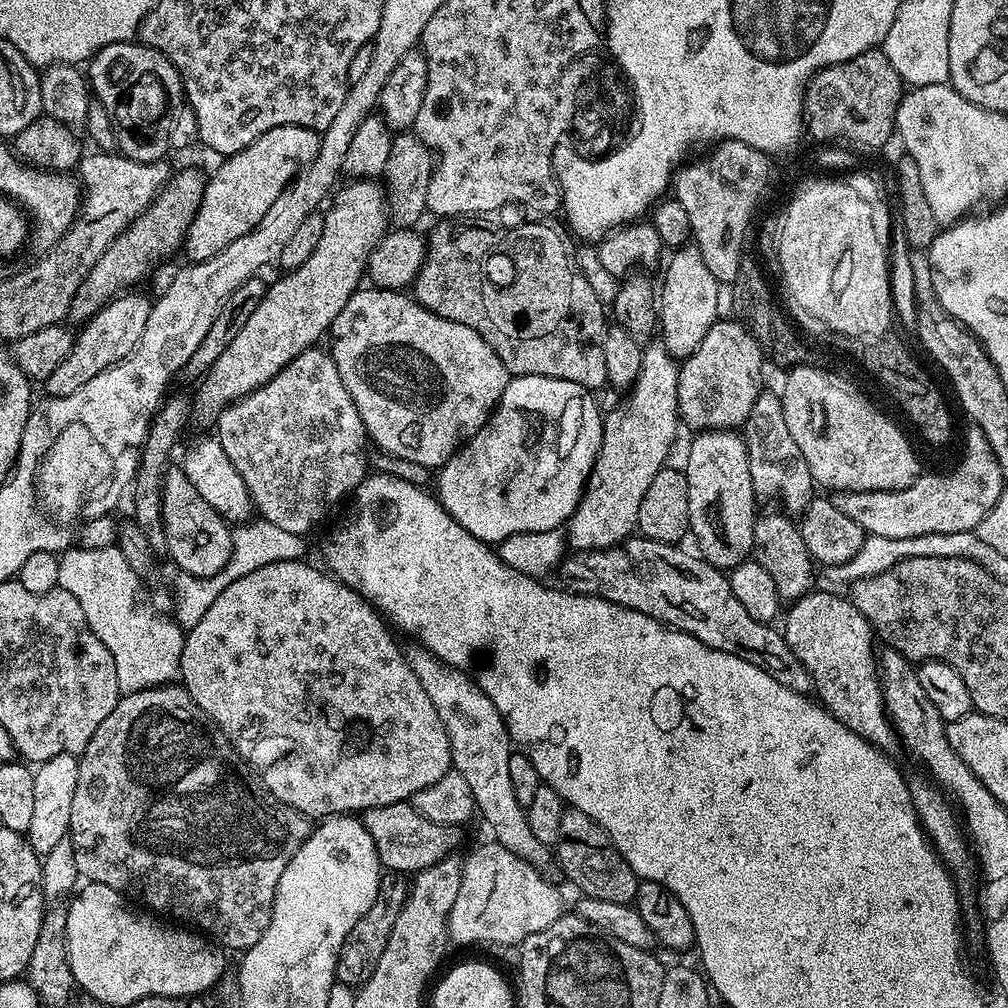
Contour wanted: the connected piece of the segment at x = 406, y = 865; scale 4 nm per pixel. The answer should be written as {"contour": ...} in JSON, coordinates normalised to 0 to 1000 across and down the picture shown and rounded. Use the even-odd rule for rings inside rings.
{"contour":[[[406,795],[389,797],[387,800],[365,802],[359,808],[361,821],[371,831],[373,846],[376,848],[377,858],[380,862],[391,864],[391,867],[412,867],[419,862],[425,862],[443,849],[449,848],[450,842],[456,835],[457,822],[453,818],[442,818],[429,815],[422,809],[415,808],[414,804]]]}

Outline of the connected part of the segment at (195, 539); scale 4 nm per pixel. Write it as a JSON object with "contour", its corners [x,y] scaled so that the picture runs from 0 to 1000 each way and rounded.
{"contour":[[[168,463],[163,474],[163,501],[160,506],[165,522],[166,551],[171,552],[180,568],[211,571],[222,564],[230,549],[230,524],[227,517],[221,516],[216,506],[196,490],[192,478],[185,474],[182,463]]]}

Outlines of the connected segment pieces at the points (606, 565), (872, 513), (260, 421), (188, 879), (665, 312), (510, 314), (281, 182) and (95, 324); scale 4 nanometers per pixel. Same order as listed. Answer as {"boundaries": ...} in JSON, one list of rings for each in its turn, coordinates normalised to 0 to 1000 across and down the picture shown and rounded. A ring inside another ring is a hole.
{"boundaries":[[[[628,531],[610,544],[593,544],[586,548],[568,547],[555,561],[554,568],[561,575],[568,587],[575,587],[578,591],[596,591],[599,595],[609,597],[618,603],[633,605],[645,613],[655,615],[674,627],[685,629],[692,633],[692,637],[700,637],[708,645],[716,645],[720,649],[728,649],[732,653],[740,653],[740,657],[748,657],[748,661],[756,661],[776,681],[784,681],[784,685],[799,688],[807,686],[806,674],[792,657],[788,645],[778,635],[777,626],[771,625],[766,619],[757,619],[744,613],[743,607],[736,602],[736,597],[728,593],[728,585],[724,585],[722,571],[715,564],[706,560],[701,560],[693,551],[686,552],[678,548],[678,543],[670,540],[658,540],[652,536],[642,536],[640,532]]],[[[967,423],[961,424],[960,434],[956,437],[956,453],[952,456],[952,461],[945,468],[925,468],[914,470],[909,473],[909,477],[903,482],[899,482],[895,486],[863,486],[862,488],[830,488],[824,493],[827,502],[831,502],[831,506],[835,506],[835,510],[840,510],[842,514],[847,514],[847,518],[851,518],[851,522],[855,522],[855,526],[860,531],[874,531],[878,534],[906,534],[911,531],[919,530],[944,530],[947,527],[965,527],[974,518],[974,514],[978,514],[978,510],[982,510],[982,506],[990,498],[992,492],[997,491],[998,475],[992,465],[990,454],[987,452],[986,446],[983,445],[982,438],[979,438],[978,431],[975,427]]],[[[314,343],[296,351],[268,379],[221,405],[212,419],[220,446],[224,446],[243,476],[257,511],[279,526],[301,533],[312,527],[341,495],[344,497],[367,468],[361,453],[361,443],[367,440],[361,420],[343,383],[339,383],[335,363],[319,346]]],[[[174,678],[120,689],[113,704],[109,704],[109,708],[105,708],[105,716],[101,716],[101,720],[97,720],[97,724],[93,724],[93,732],[89,732],[89,736],[82,746],[78,747],[77,753],[79,756],[77,784],[73,784],[73,800],[69,800],[67,824],[73,839],[73,855],[77,859],[79,869],[84,874],[109,879],[113,883],[122,885],[128,891],[134,891],[140,898],[150,902],[152,906],[162,907],[164,910],[172,909],[172,911],[167,911],[175,915],[182,915],[191,922],[205,927],[215,938],[221,938],[223,941],[245,942],[251,940],[260,931],[260,927],[264,927],[264,921],[270,915],[270,904],[278,872],[296,842],[306,831],[308,826],[307,811],[284,800],[284,796],[272,792],[272,788],[268,788],[268,784],[252,765],[250,759],[243,756],[234,747],[234,743],[226,735],[226,729],[196,701],[192,692],[188,692],[188,688],[184,683],[176,681]]],[[[684,240],[678,246],[670,247],[667,254],[658,263],[659,279],[653,282],[653,331],[657,336],[659,345],[665,352],[672,355],[681,355],[692,347],[692,339],[700,335],[704,323],[712,316],[710,309],[714,306],[714,289],[716,283],[713,278],[704,272],[704,267],[700,264],[700,256],[696,256],[696,248],[690,245],[689,241]]],[[[437,220],[423,234],[421,263],[411,279],[411,297],[423,308],[466,323],[498,355],[508,373],[541,373],[573,379],[584,387],[603,381],[597,356],[601,302],[585,288],[585,280],[569,260],[569,246],[544,222],[516,222],[513,226],[479,226],[464,220]]],[[[276,125],[272,129],[264,129],[264,133],[260,133],[252,141],[248,141],[248,145],[244,145],[244,149],[236,149],[236,153],[219,158],[214,172],[205,176],[200,200],[188,220],[187,232],[183,237],[182,253],[187,253],[186,257],[190,260],[207,258],[212,256],[212,252],[216,252],[216,248],[224,248],[224,244],[228,244],[228,240],[232,240],[236,236],[240,236],[240,232],[252,228],[252,224],[256,224],[256,220],[260,220],[260,212],[264,212],[264,208],[268,208],[268,204],[272,204],[272,198],[280,192],[286,182],[301,167],[305,166],[316,151],[317,132],[312,128],[300,125]]],[[[128,288],[114,294],[108,302],[103,303],[97,312],[93,312],[82,322],[83,325],[74,334],[69,351],[62,358],[62,363],[50,371],[46,379],[48,393],[64,393],[73,391],[80,383],[85,383],[89,375],[97,375],[109,363],[121,359],[137,343],[137,335],[141,335],[141,327],[145,327],[145,315],[149,315],[152,304],[150,297],[138,294],[138,289]]]]}

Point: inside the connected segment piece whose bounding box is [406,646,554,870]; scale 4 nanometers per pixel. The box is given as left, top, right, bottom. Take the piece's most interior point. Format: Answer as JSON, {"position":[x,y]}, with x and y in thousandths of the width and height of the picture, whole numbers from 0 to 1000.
{"position":[478,745]}

